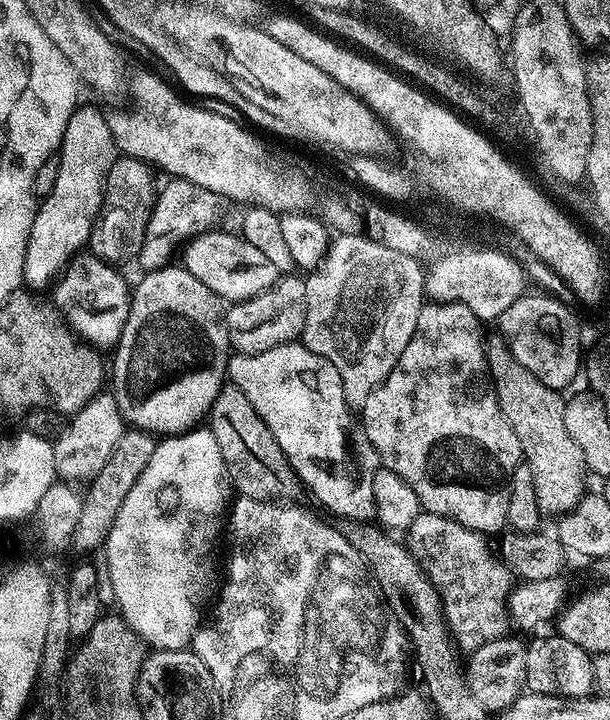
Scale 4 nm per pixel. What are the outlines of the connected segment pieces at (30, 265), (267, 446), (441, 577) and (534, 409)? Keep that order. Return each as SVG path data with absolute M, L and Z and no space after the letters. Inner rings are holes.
M81 103L70 114L70 122L66 122L58 149L58 178L54 190L39 201L34 226L30 230L24 263L24 278L29 285L44 284L48 279L59 277L69 259L91 241L92 226L104 204L104 183L110 174L110 166L118 159L108 121L109 117L103 116L94 105Z
M228 382L220 389L220 393L214 398L212 409L208 411L206 424L212 429L214 439L218 441L218 450L222 450L222 462L228 472L228 482L239 495L273 502L280 502L291 497L288 495L291 494L292 487L297 487L298 484L296 473L288 465L288 460L282 454L278 442L274 442L274 434L270 434L266 422L262 422L262 418L258 418L254 406L250 406L246 394L242 394L242 390L238 390L236 384Z
M421 511L416 521L407 529L406 536L412 555L438 590L440 601L444 604L444 617L448 620L448 628L457 645L469 654L483 643L503 637L506 632L506 601L514 587L514 577L503 564L493 557L490 558L485 537L450 518L442 518L438 514L425 511Z
M489 335L484 341L484 357L488 363L488 375L498 398L498 406L510 422L510 430L518 434L523 459L534 474L534 492L538 494L541 513L548 512L553 518L569 512L586 494L584 479L589 479L588 467L584 465L582 450L566 431L566 400L557 389L547 388L510 350L503 336Z

